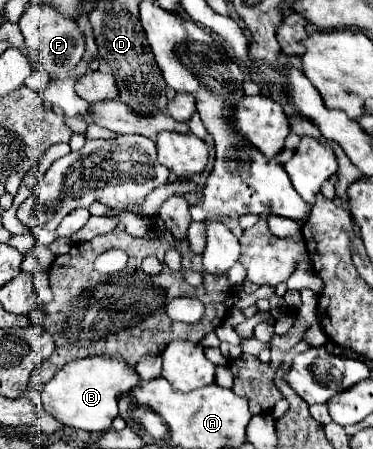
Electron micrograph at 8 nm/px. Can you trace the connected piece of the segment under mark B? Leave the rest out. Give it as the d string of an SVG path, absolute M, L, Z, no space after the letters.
M90 356L60 368L54 374L54 378L48 384L44 384L40 392L40 404L64 426L86 432L104 432L112 426L112 420L118 416L118 396L138 386L138 382L140 376L136 374L136 370L126 366L122 358Z

